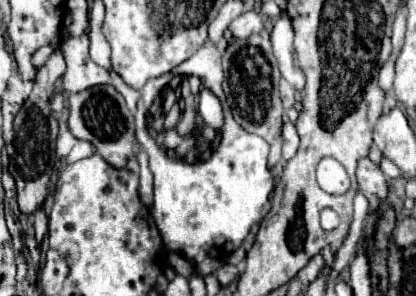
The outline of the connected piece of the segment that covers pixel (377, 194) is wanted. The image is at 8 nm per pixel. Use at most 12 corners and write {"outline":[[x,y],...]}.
{"outline":[[368,157],[360,159],[356,179],[370,209],[388,191],[384,173]]}

